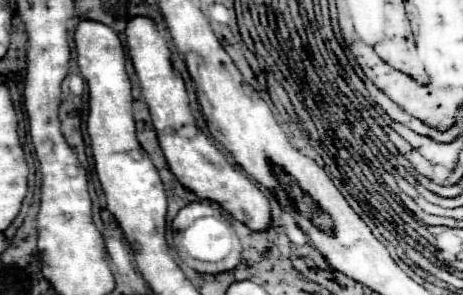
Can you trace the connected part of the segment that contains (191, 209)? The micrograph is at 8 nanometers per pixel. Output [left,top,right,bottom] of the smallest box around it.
[174,202,220,230]

